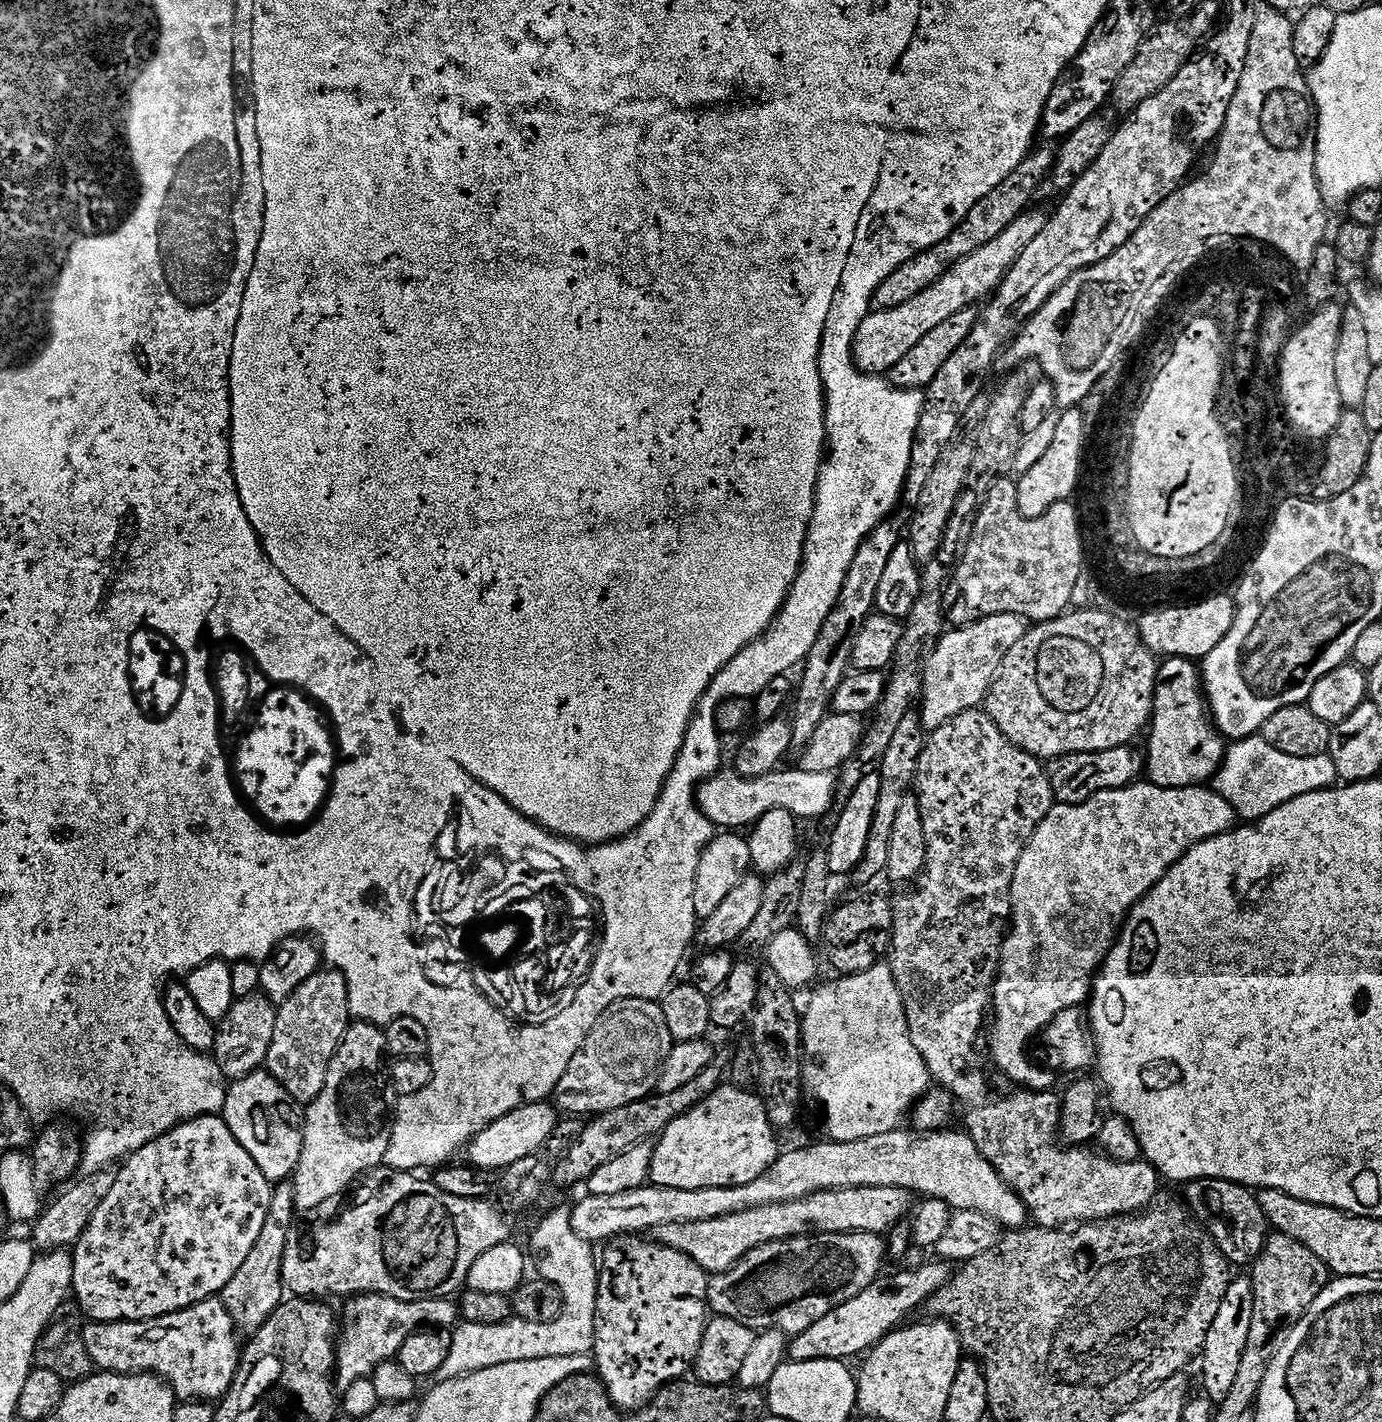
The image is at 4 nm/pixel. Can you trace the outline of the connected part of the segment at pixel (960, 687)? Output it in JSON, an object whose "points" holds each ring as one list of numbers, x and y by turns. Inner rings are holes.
{"points":[[1014,614,984,616,981,620,974,621,973,624,956,626,945,631,937,643,937,648,930,654,930,660,925,664,923,695,918,701,918,715,920,723,924,725,925,729,938,729,946,722,953,720,958,714,979,709,988,699,992,682,1000,673,1000,667,1010,650,1010,646,1014,646,1014,642,1021,640,1025,631,1026,621,1024,617]]}

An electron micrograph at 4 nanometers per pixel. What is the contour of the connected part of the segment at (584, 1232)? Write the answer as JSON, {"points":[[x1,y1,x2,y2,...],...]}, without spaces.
{"points":[[897,1130,895,1132,887,1132,886,1134,878,1134,874,1138,862,1138,858,1142,842,1142,837,1144,835,1142,827,1142,828,1144,812,1144,809,1148,796,1148,793,1152,788,1150,781,1151,780,1155,776,1157,774,1161,766,1170,766,1174,760,1175,752,1183,746,1183,745,1186,738,1187,708,1187,703,1188,700,1191,688,1191,688,1190,674,1190,673,1188,657,1188,655,1186,645,1186,637,1191,628,1191,626,1194,618,1195,585,1195,583,1199,571,1209,571,1225,574,1226,574,1230,584,1240,589,1243,598,1244,598,1242,611,1241,613,1238,618,1238,622,1235,629,1234,640,1234,647,1232,646,1230,656,1230,662,1225,673,1224,678,1221,708,1221,710,1218,718,1218,729,1216,732,1213,745,1212,746,1209,754,1209,758,1206,770,1206,771,1204,777,1204,778,1202,790,1202,791,1200,801,1200,814,1194,815,1192,825,1192,826,1190,842,1190,843,1188,877,1188,878,1186,890,1186,891,1188,904,1188,907,1192,913,1194,919,1194,921,1197,944,1200,952,1210,956,1212,977,1212,983,1216,991,1218,993,1224,999,1226,1004,1230,1019,1230,1029,1223,1030,1213,1027,1206,1022,1202,1022,1198,1018,1195,1013,1188,998,1174,998,1170,994,1170,994,1166,990,1166,990,1162,986,1162,986,1158,982,1158,982,1154,978,1150,978,1146,972,1140,972,1137,968,1135,967,1131,960,1130,960,1132,950,1132,951,1130,933,1131,927,1134,913,1134,904,1132,905,1130]]}

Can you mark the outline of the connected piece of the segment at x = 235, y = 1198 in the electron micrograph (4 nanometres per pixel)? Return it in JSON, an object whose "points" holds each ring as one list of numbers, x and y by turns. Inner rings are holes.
{"points":[[219,1115,195,1116,193,1120,186,1120,182,1124,168,1132,163,1132,158,1138,151,1140,149,1144,142,1146,131,1156,123,1161,120,1173,115,1173,113,1185,106,1198,94,1210,93,1216,86,1225,80,1239,74,1245,71,1253,73,1260,73,1280,71,1291,76,1294,76,1300,80,1303,82,1311,96,1322,151,1322,157,1316,165,1316,171,1312,177,1312,188,1308,191,1304,197,1304,203,1300,211,1300,220,1294,227,1283,238,1273,239,1267,246,1261,247,1255,254,1250,262,1232,263,1223,266,1222,267,1212,270,1210,273,1185,262,1174,258,1162,246,1154,246,1146,230,1134,230,1126]]}

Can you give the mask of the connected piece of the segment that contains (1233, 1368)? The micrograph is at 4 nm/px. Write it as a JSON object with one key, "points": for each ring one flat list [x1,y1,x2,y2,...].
{"points":[[1233,1279,1226,1290,1226,1298,1222,1298,1222,1306,1218,1306,1218,1314,1214,1314,1214,1322,1206,1334,1206,1342,1199,1357,1200,1376,1204,1379,1202,1392,1213,1405,1218,1406,1228,1397,1234,1387,1234,1378,1238,1378,1238,1365,1242,1363,1242,1354,1246,1350,1246,1338,1250,1334,1250,1318,1253,1312,1251,1279]]}

